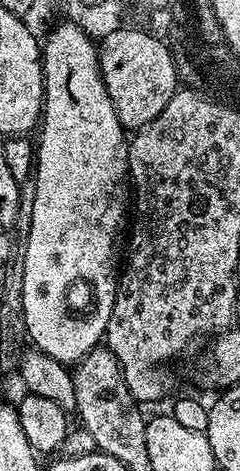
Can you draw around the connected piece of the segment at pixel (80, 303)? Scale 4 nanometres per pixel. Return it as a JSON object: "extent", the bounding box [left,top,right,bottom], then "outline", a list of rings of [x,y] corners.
{"extent":[24,21,130,365],"outline":[[[62,21],[58,28],[45,36],[42,49],[42,114],[40,116],[40,132],[42,136],[36,139],[36,174],[33,176],[34,204],[30,207],[30,229],[25,232],[27,237],[27,256],[24,257],[24,321],[27,322],[29,342],[57,363],[77,365],[87,354],[103,342],[108,317],[112,317],[114,295],[118,292],[118,277],[120,274],[120,251],[118,255],[118,234],[123,234],[122,218],[128,215],[128,172],[130,157],[128,154],[128,135],[122,122],[116,117],[116,109],[106,92],[102,80],[102,70],[98,64],[99,48],[95,40],[87,38],[76,24]]]}

